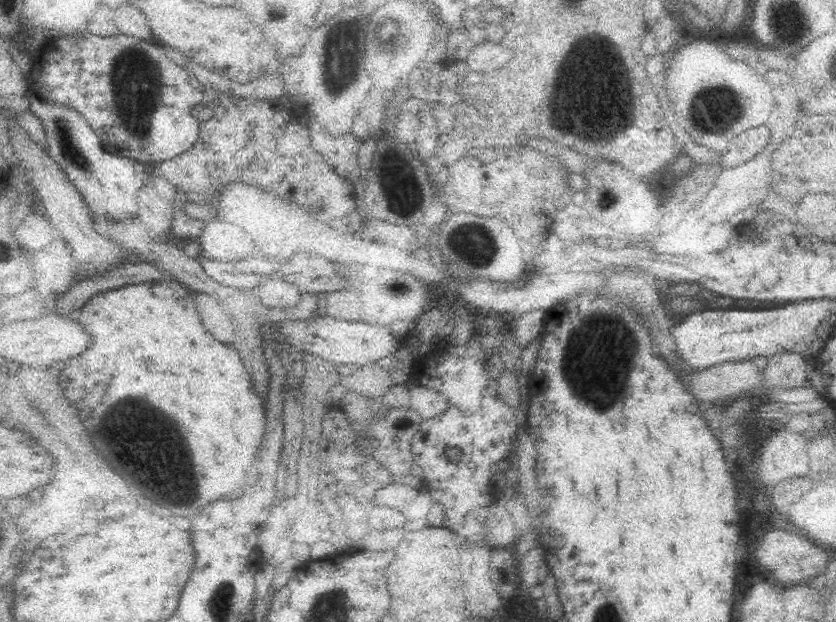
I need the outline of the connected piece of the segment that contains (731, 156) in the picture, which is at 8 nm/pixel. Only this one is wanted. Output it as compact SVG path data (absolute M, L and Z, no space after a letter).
M765 126L747 129L740 133L727 147L728 151L720 157L724 162L746 162L761 152L769 141L769 130Z

